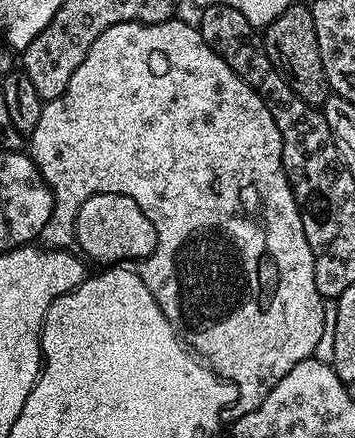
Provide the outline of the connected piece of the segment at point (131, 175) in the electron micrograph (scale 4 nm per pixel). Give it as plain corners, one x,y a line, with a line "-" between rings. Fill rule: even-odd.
174,17
162,23
120,23
111,25
87,49
87,57
71,73
71,81
60,97
48,100
39,117
39,125
28,136
27,147
33,163
45,179
45,184
53,194
53,212
47,221
43,235
48,246
62,249
72,248
73,239
77,239
76,250
86,260
101,263
97,265
121,265
125,259
133,259
131,270
151,289
151,297
163,309
167,321
173,326
178,336
217,375
237,386
237,400
225,408
223,415
232,421
251,413
279,385
279,381
299,361
310,358
313,351
327,335
326,300
321,298
315,285
315,265
311,245
303,233
303,221
293,196
289,179
285,176
281,154
283,141
275,117
263,105
259,93
251,89
233,70
203,41
200,30
180,17

